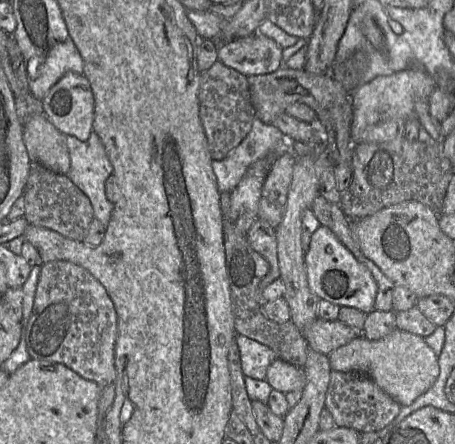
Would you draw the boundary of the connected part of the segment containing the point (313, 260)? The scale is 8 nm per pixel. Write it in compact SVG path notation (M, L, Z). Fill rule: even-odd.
M319 225L312 234L309 249L304 255L304 263L308 285L321 300L356 308L365 314L374 310L377 284L371 272L355 259L328 227Z

